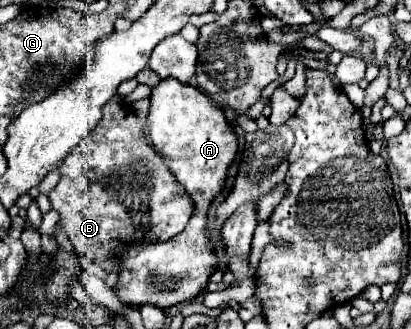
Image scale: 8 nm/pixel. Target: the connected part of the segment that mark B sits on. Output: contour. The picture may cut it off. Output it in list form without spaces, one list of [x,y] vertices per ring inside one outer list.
[[[113,97],[113,101],[109,101],[109,105],[103,109],[103,119],[99,125],[91,129],[65,157],[61,165],[61,181],[49,193],[53,209],[61,215],[61,229],[73,247],[101,265],[107,273],[117,273],[119,265],[111,261],[111,255],[119,241],[167,241],[181,233],[193,215],[193,201],[173,179],[161,155],[147,145],[141,133],[143,125],[145,119],[121,105],[119,97]]]

